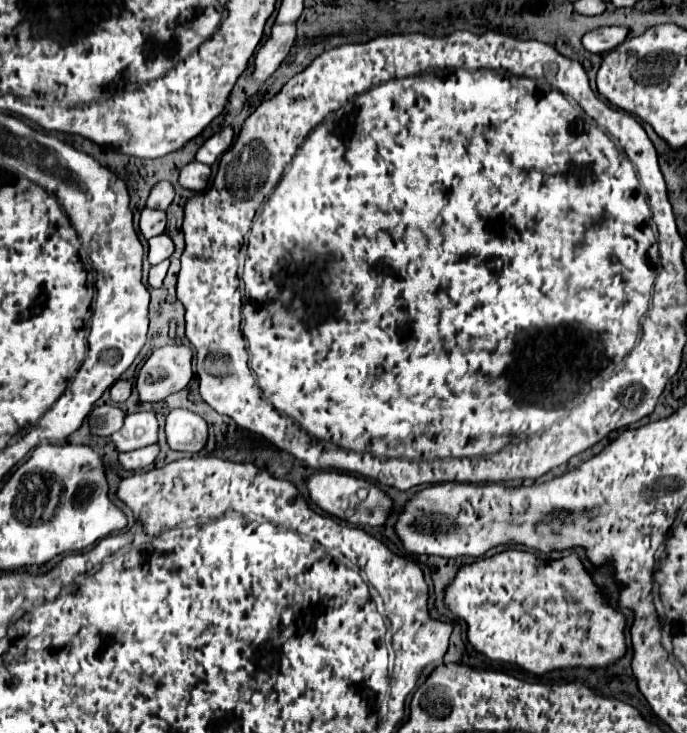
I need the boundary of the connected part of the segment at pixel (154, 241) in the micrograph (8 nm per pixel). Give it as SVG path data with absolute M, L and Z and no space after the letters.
M160 234L160 236L154 236L148 240L150 248L148 248L148 262L150 266L156 266L160 264L162 260L170 258L170 254L174 252L174 242L170 240L168 234Z

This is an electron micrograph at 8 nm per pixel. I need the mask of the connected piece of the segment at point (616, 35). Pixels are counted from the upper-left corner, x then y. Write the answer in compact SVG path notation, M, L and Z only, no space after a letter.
M622 26L598 28L592 32L586 32L582 38L582 44L588 52L602 54L602 52L610 52L612 48L622 44L626 40L626 34L628 34L628 28L622 28Z

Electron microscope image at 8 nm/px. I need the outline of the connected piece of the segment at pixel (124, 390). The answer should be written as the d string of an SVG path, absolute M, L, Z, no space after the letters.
M118 380L112 388L110 388L110 398L114 404L120 404L120 402L126 402L128 396L132 392L132 384L128 380Z

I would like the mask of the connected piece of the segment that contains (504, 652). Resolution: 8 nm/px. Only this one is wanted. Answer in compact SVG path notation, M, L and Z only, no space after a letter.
M504 550L492 558L464 564L454 580L444 588L444 608L468 624L466 636L476 652L490 660L518 664L532 674L580 666L596 670L616 664L626 654L626 616L612 608L610 598L594 582L592 572L582 566L578 554L552 560L526 550Z

